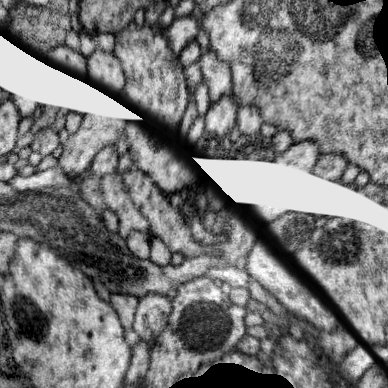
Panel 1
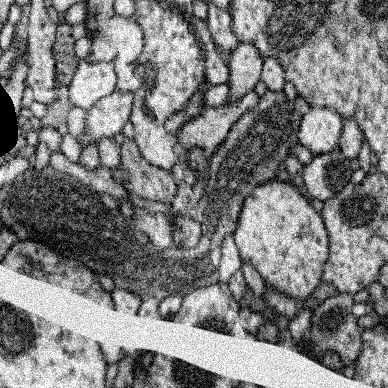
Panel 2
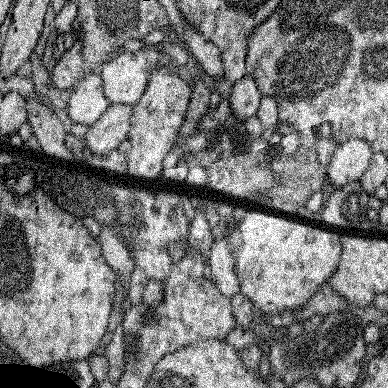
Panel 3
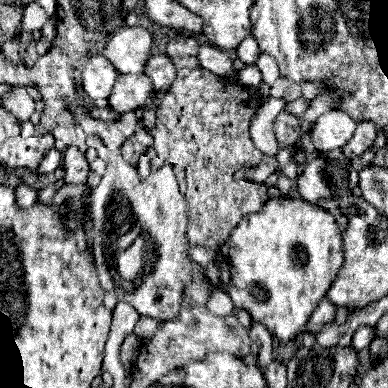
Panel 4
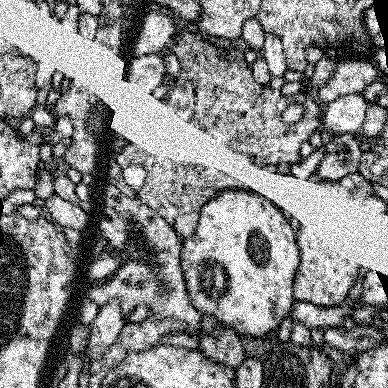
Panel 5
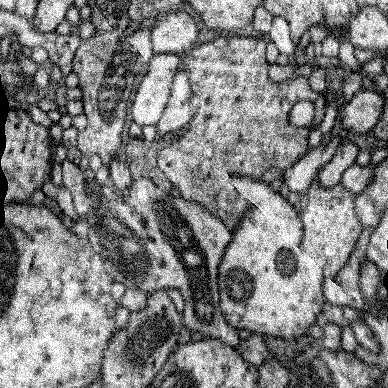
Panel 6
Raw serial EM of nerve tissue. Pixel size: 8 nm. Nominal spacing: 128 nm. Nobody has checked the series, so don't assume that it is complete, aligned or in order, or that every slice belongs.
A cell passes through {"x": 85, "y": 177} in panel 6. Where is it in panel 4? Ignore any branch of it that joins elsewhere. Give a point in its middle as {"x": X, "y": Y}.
{"x": 76, "y": 172}

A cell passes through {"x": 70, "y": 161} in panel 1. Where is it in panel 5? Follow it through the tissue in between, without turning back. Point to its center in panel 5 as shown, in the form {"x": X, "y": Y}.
{"x": 144, "y": 74}

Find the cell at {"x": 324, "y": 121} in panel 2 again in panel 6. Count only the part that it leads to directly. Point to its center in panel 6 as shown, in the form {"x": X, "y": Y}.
{"x": 359, "y": 116}

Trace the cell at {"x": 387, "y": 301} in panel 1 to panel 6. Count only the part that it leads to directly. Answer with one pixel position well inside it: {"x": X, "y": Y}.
{"x": 331, "y": 229}

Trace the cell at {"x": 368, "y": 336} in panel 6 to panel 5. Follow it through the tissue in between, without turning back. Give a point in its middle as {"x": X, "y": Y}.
{"x": 354, "y": 342}

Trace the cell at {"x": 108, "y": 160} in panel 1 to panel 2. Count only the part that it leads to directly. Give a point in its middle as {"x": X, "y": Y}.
{"x": 109, "y": 150}

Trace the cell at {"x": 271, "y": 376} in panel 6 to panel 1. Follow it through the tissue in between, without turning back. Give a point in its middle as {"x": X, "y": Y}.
{"x": 249, "y": 345}

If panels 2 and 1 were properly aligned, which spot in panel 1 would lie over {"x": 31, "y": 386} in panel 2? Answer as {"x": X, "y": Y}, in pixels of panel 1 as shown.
{"x": 41, "y": 368}

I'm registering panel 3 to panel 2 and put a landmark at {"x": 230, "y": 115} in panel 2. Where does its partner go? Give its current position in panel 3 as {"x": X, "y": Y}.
{"x": 251, "y": 159}

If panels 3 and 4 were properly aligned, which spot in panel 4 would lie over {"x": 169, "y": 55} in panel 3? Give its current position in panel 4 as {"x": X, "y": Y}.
{"x": 155, "y": 30}

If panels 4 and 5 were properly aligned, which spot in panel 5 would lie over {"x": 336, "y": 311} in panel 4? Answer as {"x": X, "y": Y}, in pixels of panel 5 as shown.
{"x": 309, "y": 313}

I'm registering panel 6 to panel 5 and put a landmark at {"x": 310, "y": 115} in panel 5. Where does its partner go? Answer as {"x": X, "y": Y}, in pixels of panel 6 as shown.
{"x": 312, "y": 116}

